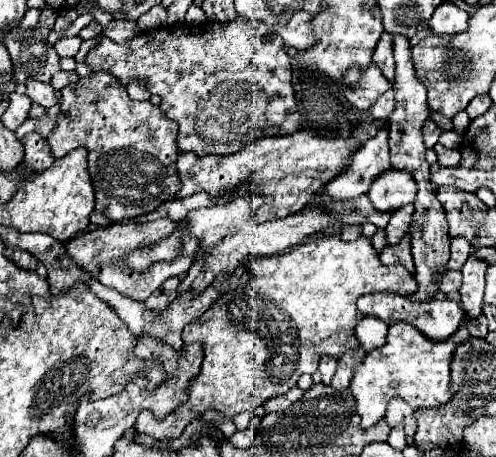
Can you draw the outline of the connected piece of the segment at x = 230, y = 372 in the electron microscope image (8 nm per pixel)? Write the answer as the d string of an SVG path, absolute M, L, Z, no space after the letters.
M320 237L304 245L296 245L294 249L272 255L272 257L256 257L250 261L254 277L244 285L232 291L226 297L218 299L202 317L186 325L182 331L184 343L202 341L204 343L204 361L200 373L190 381L188 403L178 407L164 421L156 421L152 413L144 411L138 415L136 431L150 435L158 441L174 441L182 435L184 427L206 409L220 411L226 417L234 417L242 411L252 411L258 405L266 403L270 397L282 395L292 389L302 373L314 373L322 355L342 357L352 347L358 347L358 339L354 329L362 319L362 313L356 309L356 299L366 293L392 291L398 295L412 295L418 289L418 283L412 273L408 273L402 265L382 265L378 259L378 251L372 247L370 239L358 237L356 241L342 241L338 237Z

